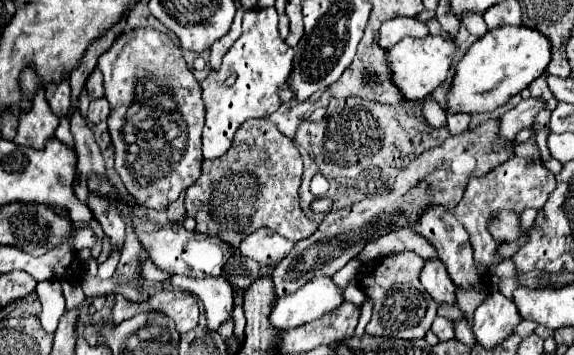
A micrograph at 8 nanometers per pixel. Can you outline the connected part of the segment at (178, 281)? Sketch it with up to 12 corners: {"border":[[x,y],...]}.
{"border":[[223,278],[167,280],[195,292],[209,330],[231,320],[232,288]]}

